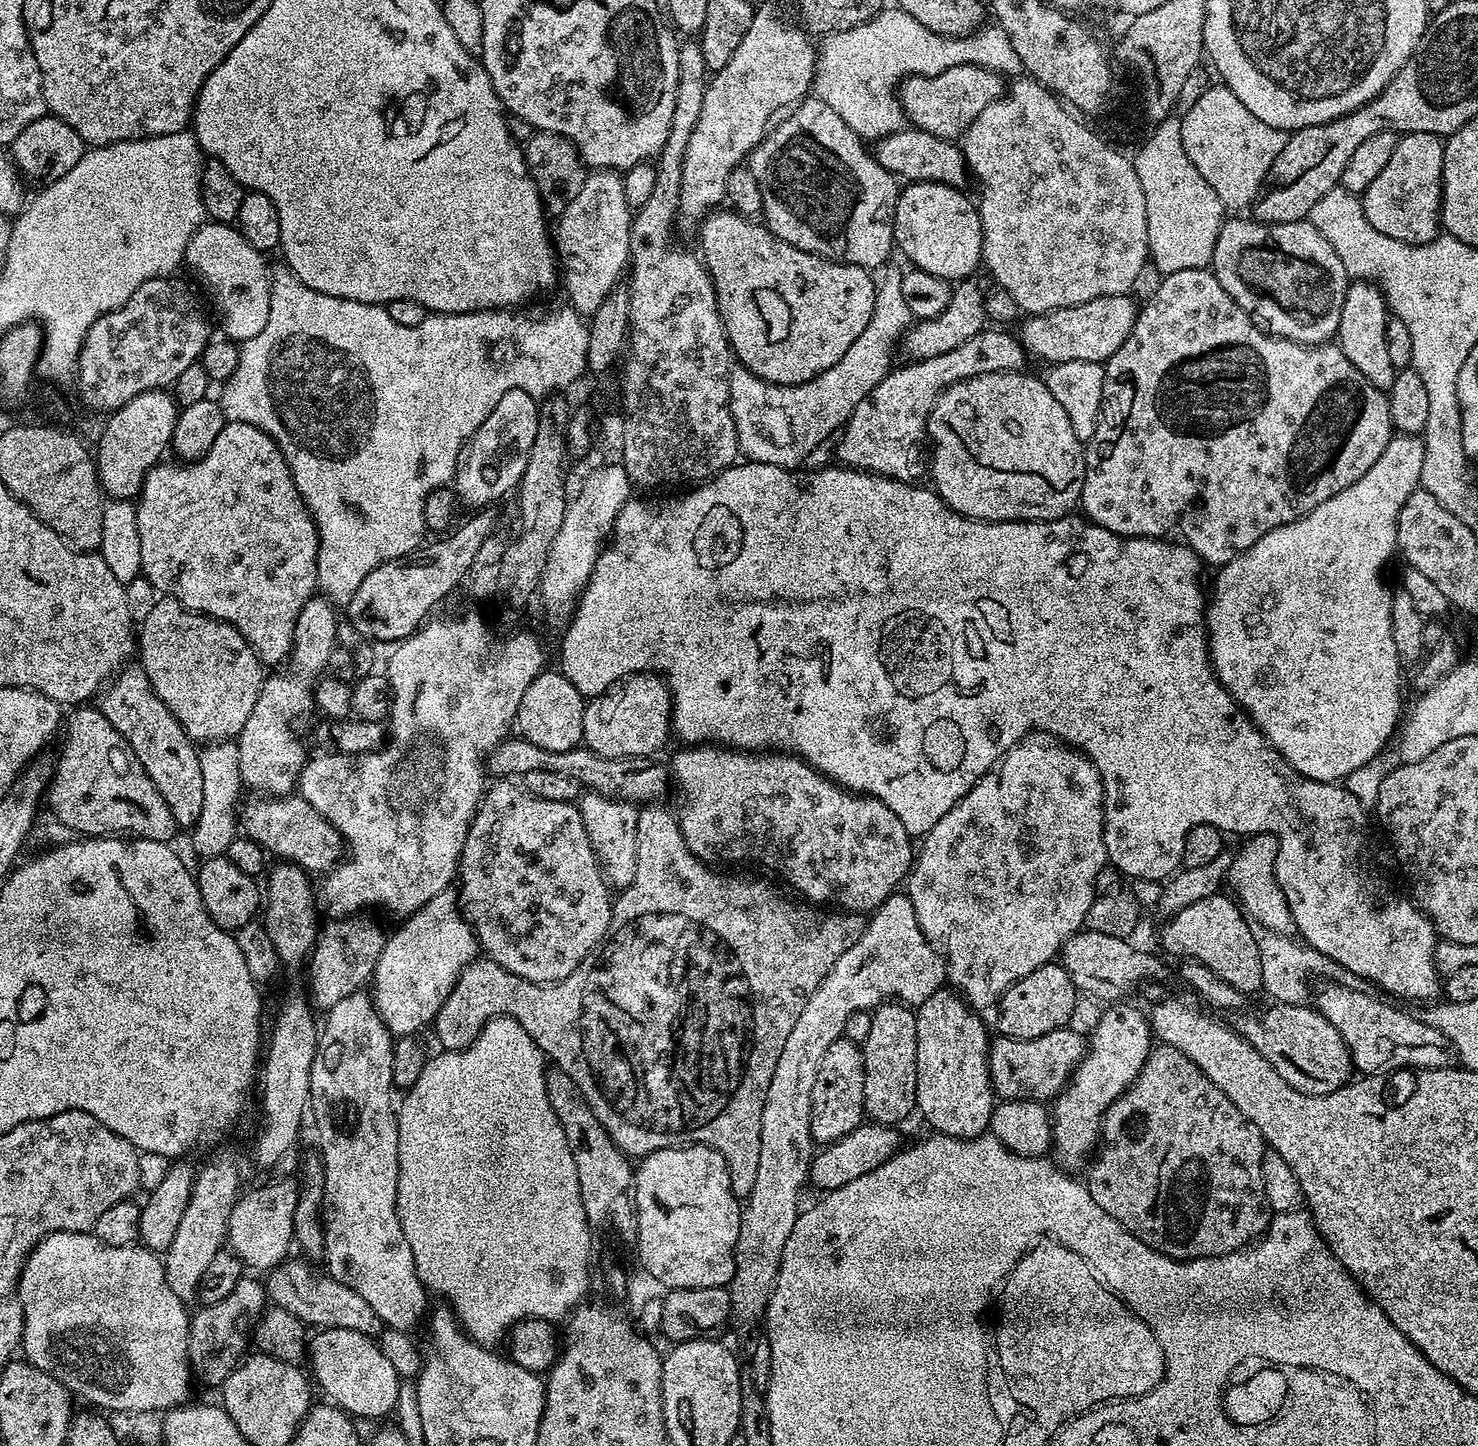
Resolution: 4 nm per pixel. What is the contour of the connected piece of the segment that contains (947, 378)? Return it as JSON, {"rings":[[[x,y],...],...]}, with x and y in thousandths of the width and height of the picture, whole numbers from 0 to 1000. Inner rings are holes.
{"rings":[[[666,228],[651,239],[632,248],[612,250],[599,259],[597,264],[578,281],[578,286],[568,299],[566,315],[569,322],[591,326],[614,335],[622,333],[622,312],[626,312],[628,290],[633,276],[650,263],[673,257],[689,257],[694,254],[693,239],[682,228]]]}

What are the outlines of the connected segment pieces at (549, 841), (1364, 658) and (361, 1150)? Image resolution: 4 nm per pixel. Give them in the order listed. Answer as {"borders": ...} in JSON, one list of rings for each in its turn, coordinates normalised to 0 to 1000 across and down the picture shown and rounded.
{"borders":[[[[344,538],[336,539],[335,541],[334,545],[332,543],[328,547],[325,558],[322,559],[322,565],[317,572],[310,601],[310,612],[311,611],[310,622],[314,633],[317,634],[317,638],[319,640],[319,644],[322,646],[324,655],[329,663],[337,665],[337,668],[345,671],[345,674],[350,674],[350,676],[356,676],[362,680],[377,680],[380,676],[388,674],[388,671],[395,665],[396,660],[399,660],[405,654],[406,649],[413,640],[415,617],[411,609],[409,608],[409,603],[403,595],[403,589],[401,587],[401,583],[396,577],[396,571],[394,570],[394,563],[389,555],[372,555],[369,552],[360,550],[355,548],[351,541]]],[[[945,300],[942,305],[935,311],[932,320],[919,331],[911,339],[903,342],[903,344],[897,344],[894,350],[886,353],[880,360],[876,360],[872,362],[865,364],[846,380],[838,383],[831,390],[825,391],[823,402],[819,402],[819,411],[816,415],[816,436],[817,438],[817,456],[820,457],[820,462],[823,468],[834,483],[840,492],[847,497],[850,504],[858,512],[858,515],[873,529],[878,535],[884,539],[895,539],[907,541],[911,538],[914,534],[919,533],[919,530],[924,530],[930,524],[937,519],[936,517],[942,511],[946,501],[949,498],[949,490],[947,492],[947,462],[949,457],[946,450],[943,447],[943,438],[940,433],[940,422],[942,421],[942,407],[936,405],[934,398],[939,390],[939,387],[945,384],[945,362],[949,350],[951,350],[951,344],[954,344],[955,340],[961,337],[962,331],[962,314],[963,306],[958,300]]],[[[244,685],[238,687],[238,688],[231,690],[225,697],[221,698],[221,703],[222,706],[219,706],[218,713],[216,714],[217,723],[212,732],[212,737],[210,737],[210,757],[208,763],[210,764],[210,772],[214,774],[214,783],[217,785],[217,791],[215,793],[215,797],[219,802],[220,809],[220,822],[218,843],[219,847],[220,863],[218,869],[219,873],[222,873],[221,876],[221,882],[226,883],[229,887],[237,889],[237,892],[242,892],[245,898],[254,909],[257,914],[262,918],[267,920],[272,920],[275,922],[279,920],[279,918],[281,915],[286,914],[288,910],[288,905],[290,904],[290,894],[288,893],[287,888],[283,884],[283,878],[280,876],[280,867],[277,864],[277,859],[275,859],[275,853],[272,853],[271,843],[268,839],[268,829],[269,828],[269,776],[268,775],[269,764],[265,763],[265,755],[267,750],[265,749],[265,723],[267,717],[263,714],[262,710],[258,707],[256,701],[254,695],[252,694],[252,689],[248,685]]]]}

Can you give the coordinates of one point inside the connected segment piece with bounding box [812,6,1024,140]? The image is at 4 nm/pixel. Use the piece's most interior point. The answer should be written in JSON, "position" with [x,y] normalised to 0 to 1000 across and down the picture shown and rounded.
{"position":[581,49]}

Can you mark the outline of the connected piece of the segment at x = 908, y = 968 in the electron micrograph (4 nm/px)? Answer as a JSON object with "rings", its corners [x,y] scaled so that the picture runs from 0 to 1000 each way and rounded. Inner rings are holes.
{"rings":[[[604,618],[597,624],[585,638],[585,645],[564,665],[562,674],[548,687],[532,723],[526,729],[524,746],[518,754],[516,768],[516,796],[510,823],[503,831],[501,853],[498,860],[498,878],[495,882],[495,909],[503,916],[515,912],[528,878],[529,864],[540,840],[541,824],[548,816],[551,789],[548,781],[548,765],[553,737],[559,726],[571,716],[572,705],[578,699],[592,698],[599,693],[622,696],[640,680],[640,665],[621,640],[614,618]]]}

